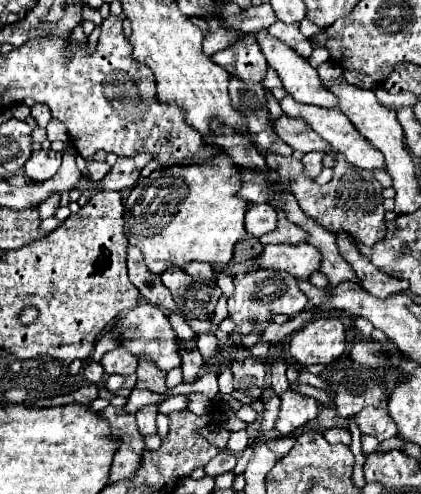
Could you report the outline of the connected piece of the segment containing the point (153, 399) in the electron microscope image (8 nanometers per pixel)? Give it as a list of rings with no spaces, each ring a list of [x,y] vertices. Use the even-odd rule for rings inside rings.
[[[133,390],[127,404],[123,406],[123,412],[129,412],[129,414],[137,414],[139,408],[143,406],[149,406],[149,404],[157,404],[159,402],[159,396],[153,394],[153,392],[145,392],[145,390]]]

